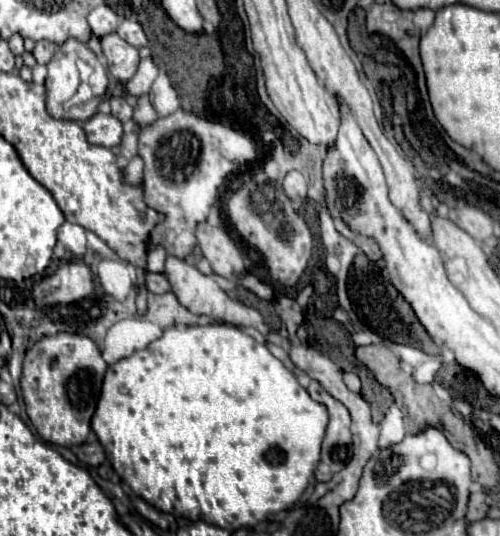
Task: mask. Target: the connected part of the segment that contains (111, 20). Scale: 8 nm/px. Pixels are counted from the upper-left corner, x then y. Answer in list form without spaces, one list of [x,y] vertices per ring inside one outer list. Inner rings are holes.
[[[99,5],[99,7],[95,7],[95,9],[89,13],[87,21],[89,21],[89,25],[91,25],[91,29],[93,29],[93,33],[95,33],[97,37],[105,37],[105,35],[109,35],[109,33],[115,33],[117,23],[119,23],[119,17],[115,15],[115,11],[113,11],[111,7]]]

